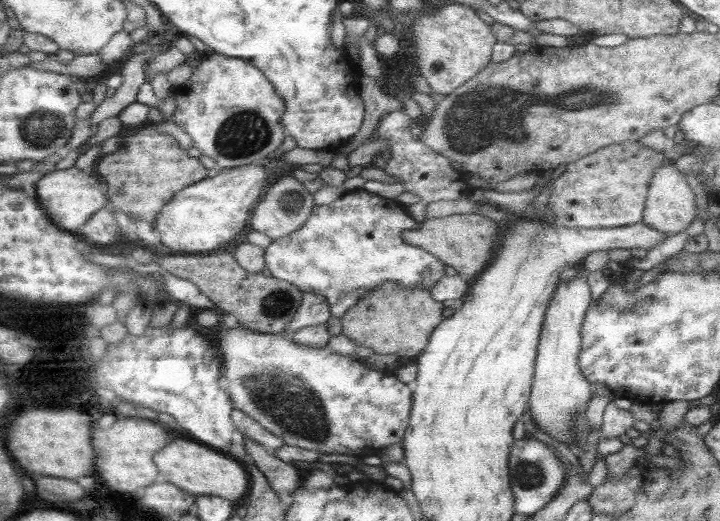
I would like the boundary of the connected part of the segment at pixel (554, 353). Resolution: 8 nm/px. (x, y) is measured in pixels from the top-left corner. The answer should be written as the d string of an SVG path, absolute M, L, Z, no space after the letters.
M581 272L569 280L560 282L553 292L551 301L547 304L539 341L534 358L534 373L532 374L526 412L531 416L531 422L545 432L551 440L557 440L565 448L573 451L575 433L571 426L573 414L587 404L592 398L590 382L583 377L577 365L577 354L581 345L581 326L583 316L591 303L589 287L585 274Z

